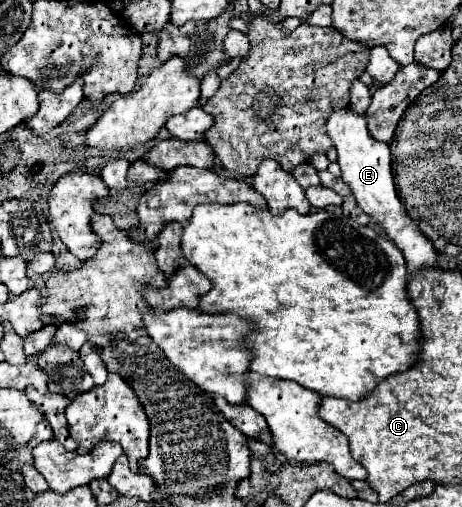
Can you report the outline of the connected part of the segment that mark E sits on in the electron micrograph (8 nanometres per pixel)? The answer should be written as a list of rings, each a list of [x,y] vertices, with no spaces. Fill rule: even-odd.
[[[352,109],[334,111],[328,121],[328,135],[334,141],[334,147],[338,151],[338,165],[342,169],[342,179],[352,189],[352,195],[356,197],[358,207],[368,213],[374,223],[378,223],[386,235],[394,241],[394,245],[402,251],[408,271],[414,275],[420,269],[436,269],[438,267],[438,253],[432,245],[432,241],[420,231],[420,227],[412,221],[412,217],[406,213],[402,201],[398,199],[394,175],[392,175],[392,159],[390,159],[390,147],[386,143],[380,143],[370,137],[364,115],[354,113]]]

